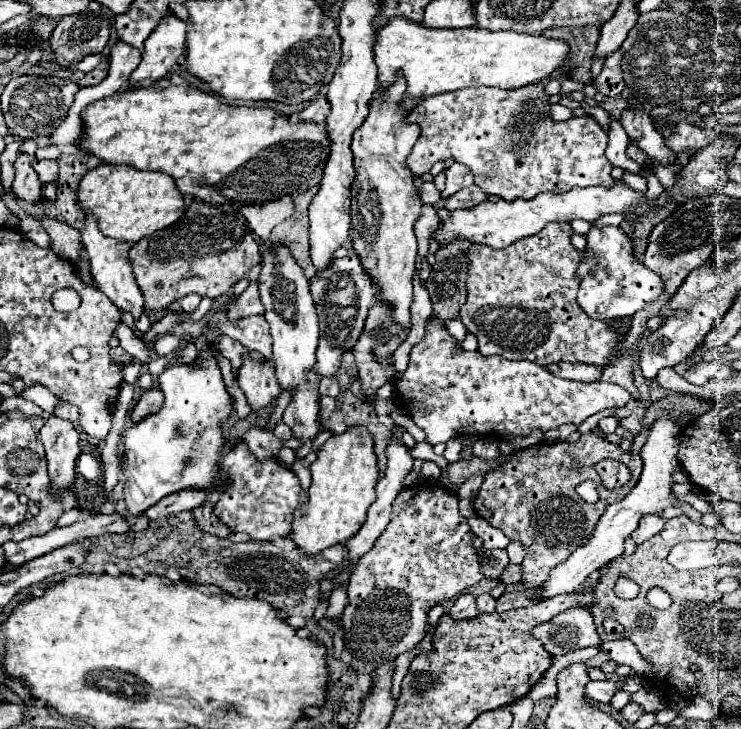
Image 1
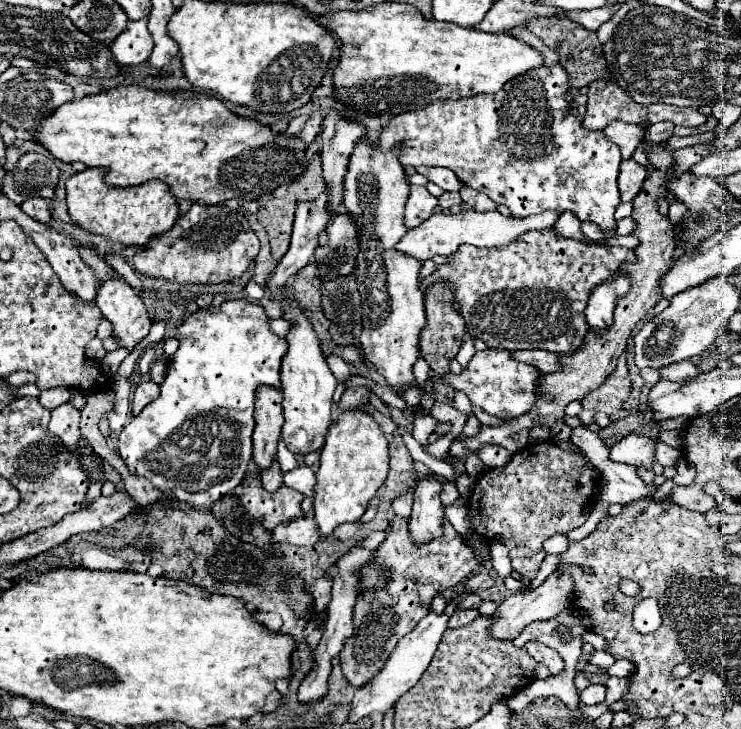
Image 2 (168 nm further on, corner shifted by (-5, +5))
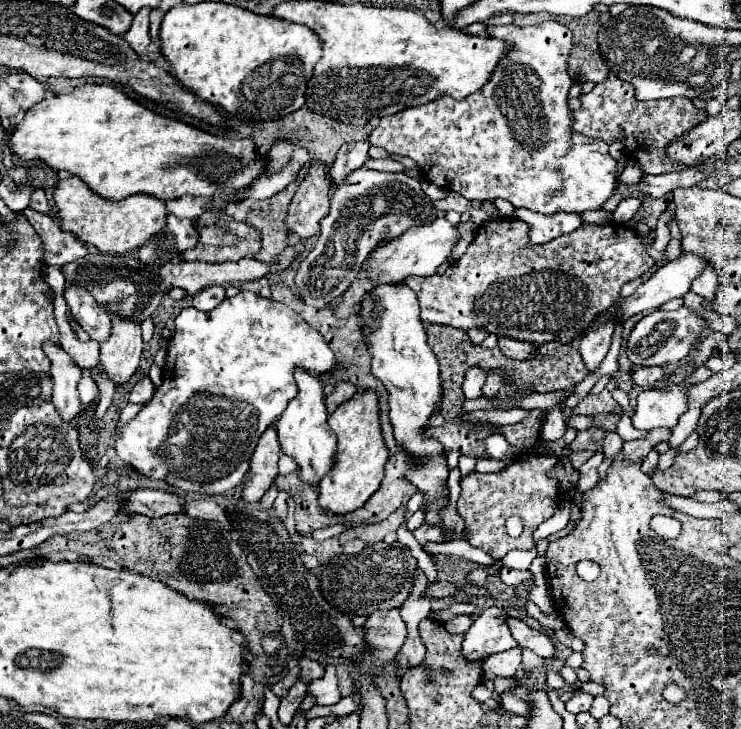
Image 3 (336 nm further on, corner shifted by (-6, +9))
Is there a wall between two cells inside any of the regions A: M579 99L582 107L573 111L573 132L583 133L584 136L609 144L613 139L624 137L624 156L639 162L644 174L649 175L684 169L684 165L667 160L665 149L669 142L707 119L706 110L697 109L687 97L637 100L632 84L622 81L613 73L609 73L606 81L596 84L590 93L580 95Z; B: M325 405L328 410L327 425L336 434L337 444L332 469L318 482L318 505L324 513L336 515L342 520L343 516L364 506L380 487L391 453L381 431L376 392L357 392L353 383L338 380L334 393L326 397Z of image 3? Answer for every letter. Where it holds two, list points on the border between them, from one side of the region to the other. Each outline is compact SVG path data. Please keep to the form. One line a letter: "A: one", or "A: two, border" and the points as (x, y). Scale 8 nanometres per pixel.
A: one
B: two, border (356, 392), (342, 402), (328, 414)

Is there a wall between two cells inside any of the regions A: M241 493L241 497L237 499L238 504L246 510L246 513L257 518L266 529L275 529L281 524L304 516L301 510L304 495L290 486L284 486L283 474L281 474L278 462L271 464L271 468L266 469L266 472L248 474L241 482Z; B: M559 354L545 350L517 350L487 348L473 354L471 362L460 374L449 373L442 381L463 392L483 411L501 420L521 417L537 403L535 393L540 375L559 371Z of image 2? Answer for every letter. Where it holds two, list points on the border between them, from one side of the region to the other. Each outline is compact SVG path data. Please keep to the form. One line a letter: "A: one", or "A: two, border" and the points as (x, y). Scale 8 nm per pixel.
A: two, border (259, 473), (260, 484), (269, 492), (281, 485), (283, 486)
B: two, border (510, 352), (510, 356), (513, 359), (527, 362), (541, 374)

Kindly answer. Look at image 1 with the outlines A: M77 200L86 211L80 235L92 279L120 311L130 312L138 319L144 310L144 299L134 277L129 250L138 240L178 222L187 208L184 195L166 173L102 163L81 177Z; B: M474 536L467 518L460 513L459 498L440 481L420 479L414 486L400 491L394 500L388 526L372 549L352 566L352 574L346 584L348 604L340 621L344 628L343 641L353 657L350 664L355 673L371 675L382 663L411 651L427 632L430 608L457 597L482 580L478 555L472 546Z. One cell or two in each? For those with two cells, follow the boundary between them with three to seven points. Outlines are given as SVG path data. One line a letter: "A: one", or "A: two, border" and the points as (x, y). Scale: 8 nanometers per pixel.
A: two, border (86, 212), (90, 212), (95, 217), (99, 229), (103, 233), (109, 237), (132, 243)
B: one

